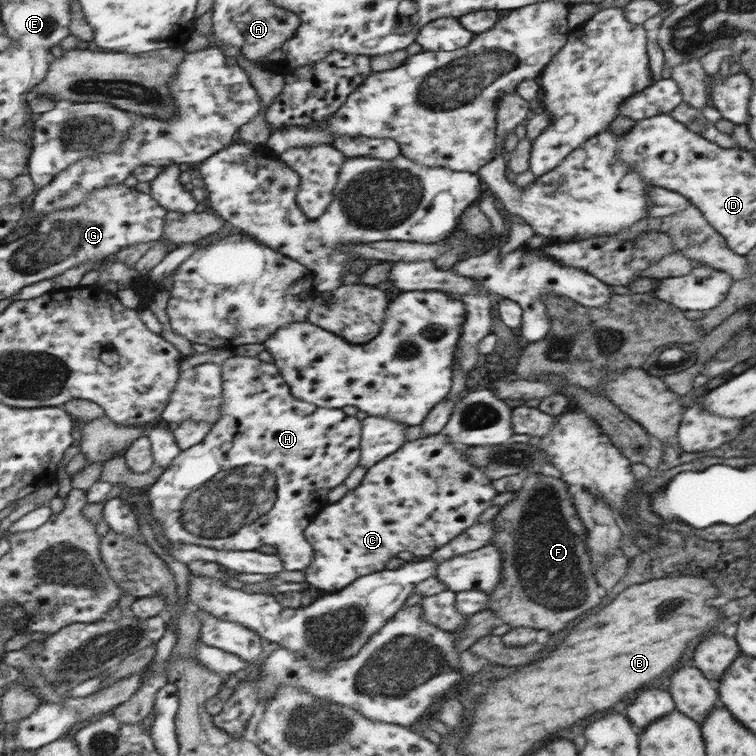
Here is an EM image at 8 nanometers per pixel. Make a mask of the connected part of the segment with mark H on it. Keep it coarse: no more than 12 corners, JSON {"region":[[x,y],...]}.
{"region":[[223,364],[223,420],[148,490],[166,538],[317,555],[363,423]]}

